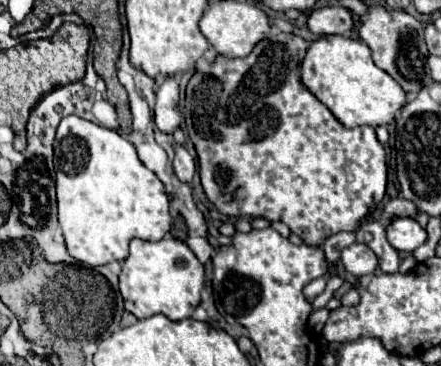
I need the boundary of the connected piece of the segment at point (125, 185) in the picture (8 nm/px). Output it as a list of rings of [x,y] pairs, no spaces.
[[[69,115],[57,127],[55,147],[75,147],[73,163],[79,163],[75,173],[65,173],[59,169],[55,177],[58,221],[71,257],[91,267],[107,265],[111,261],[123,261],[129,255],[129,241],[133,237],[145,241],[159,241],[171,229],[169,197],[163,189],[163,183],[139,161],[135,147],[119,133],[87,119]]]

